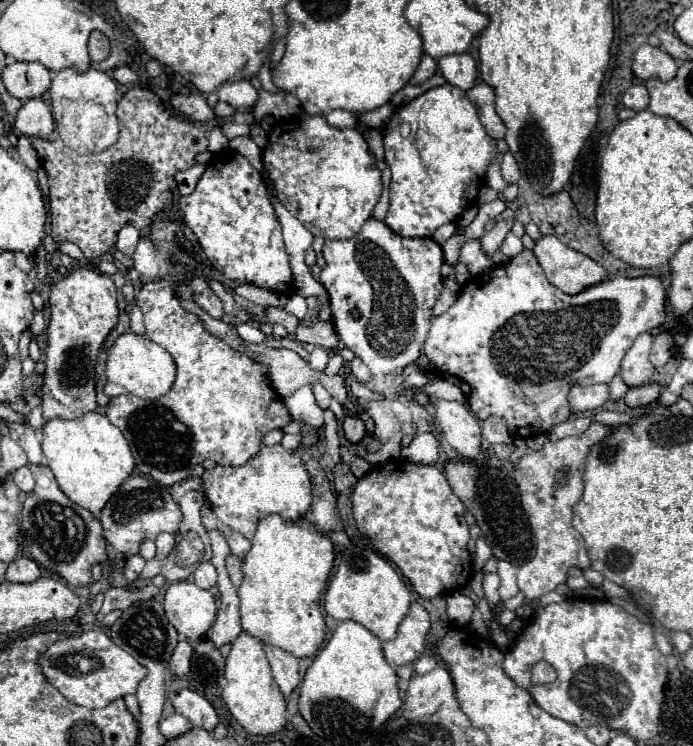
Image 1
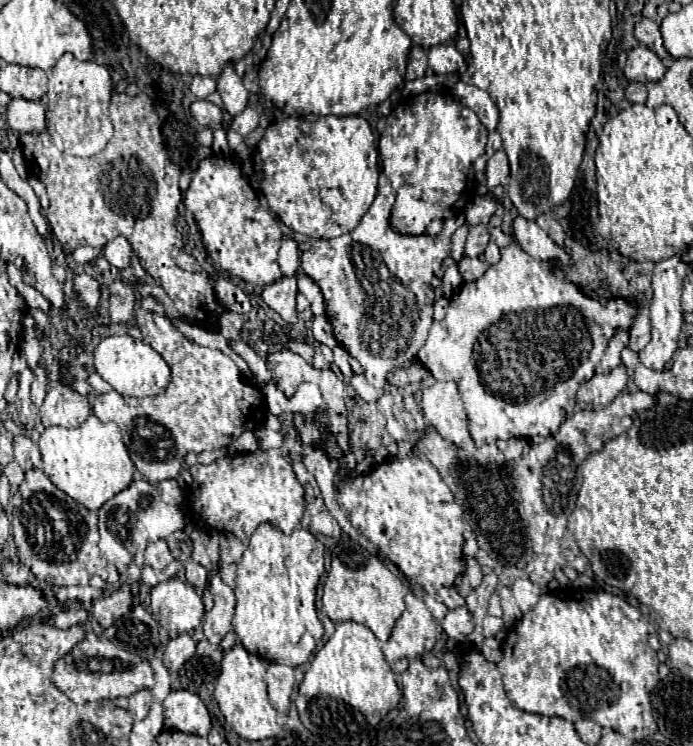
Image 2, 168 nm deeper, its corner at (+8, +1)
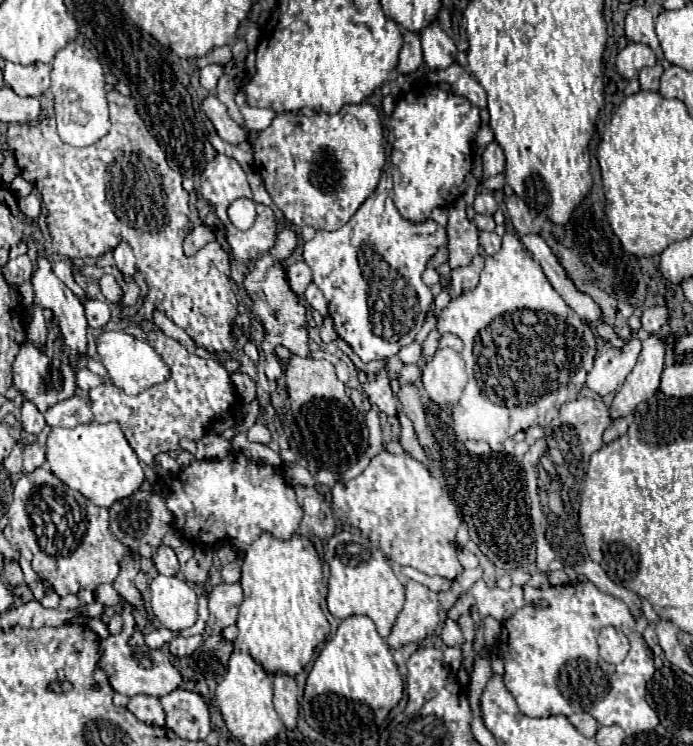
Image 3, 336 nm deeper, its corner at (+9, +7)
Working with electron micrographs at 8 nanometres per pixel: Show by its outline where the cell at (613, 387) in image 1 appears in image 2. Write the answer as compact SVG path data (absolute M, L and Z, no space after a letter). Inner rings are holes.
M621 329L621 331L617 331L617 335L613 335L613 339L609 341L605 355L601 359L601 371L603 373L609 373L613 367L617 367L621 363L621 349L627 345L627 341L629 341L627 329Z

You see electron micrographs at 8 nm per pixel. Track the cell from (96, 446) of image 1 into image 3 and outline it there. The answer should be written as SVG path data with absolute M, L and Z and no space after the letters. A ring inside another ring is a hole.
M90 421L76 425L74 429L52 427L46 441L46 463L60 481L64 481L70 489L80 491L98 507L110 507L114 501L132 495L144 481L140 461L116 421Z

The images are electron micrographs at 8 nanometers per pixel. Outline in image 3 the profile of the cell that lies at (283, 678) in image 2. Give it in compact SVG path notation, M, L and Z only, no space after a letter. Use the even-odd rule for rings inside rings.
M274 675L274 707L288 729L296 727L298 719L298 687L290 675Z

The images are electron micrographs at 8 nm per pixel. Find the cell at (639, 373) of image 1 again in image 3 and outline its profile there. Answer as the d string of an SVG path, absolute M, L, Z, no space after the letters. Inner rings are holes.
M660 305L660 307L648 307L648 309L644 309L640 321L642 321L642 329L646 333L660 331L662 325L668 321L668 309L664 305Z

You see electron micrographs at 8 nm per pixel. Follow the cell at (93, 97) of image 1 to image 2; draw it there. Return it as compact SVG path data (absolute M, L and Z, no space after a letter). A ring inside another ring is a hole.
M65 53L49 75L47 91L47 131L53 143L69 155L91 157L105 149L113 137L113 125L109 119L111 99L111 75L103 65L95 61L79 61Z

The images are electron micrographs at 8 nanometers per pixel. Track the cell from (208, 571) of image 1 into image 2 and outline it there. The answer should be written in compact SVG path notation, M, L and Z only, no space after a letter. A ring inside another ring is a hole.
M193 561L185 563L185 577L193 587L201 587L203 589L207 585L207 571L201 565L193 563Z

